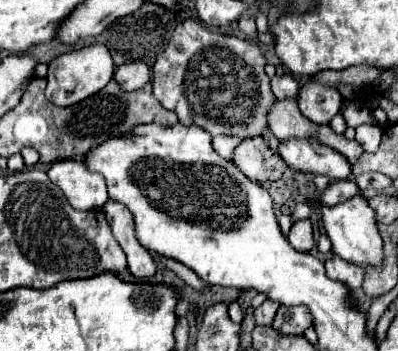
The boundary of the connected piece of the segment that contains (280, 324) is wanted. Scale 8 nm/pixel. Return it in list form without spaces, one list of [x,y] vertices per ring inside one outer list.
[[[279,306],[271,326],[281,334],[303,334],[311,326],[311,316],[309,310],[301,306]]]

